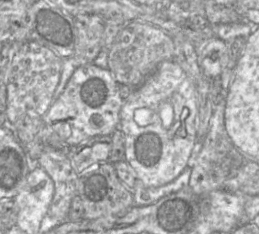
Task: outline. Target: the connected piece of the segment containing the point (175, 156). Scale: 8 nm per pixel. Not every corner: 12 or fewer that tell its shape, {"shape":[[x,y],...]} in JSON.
{"shape":[[173,59],[123,102],[125,161],[175,180],[197,140],[195,81]]}

